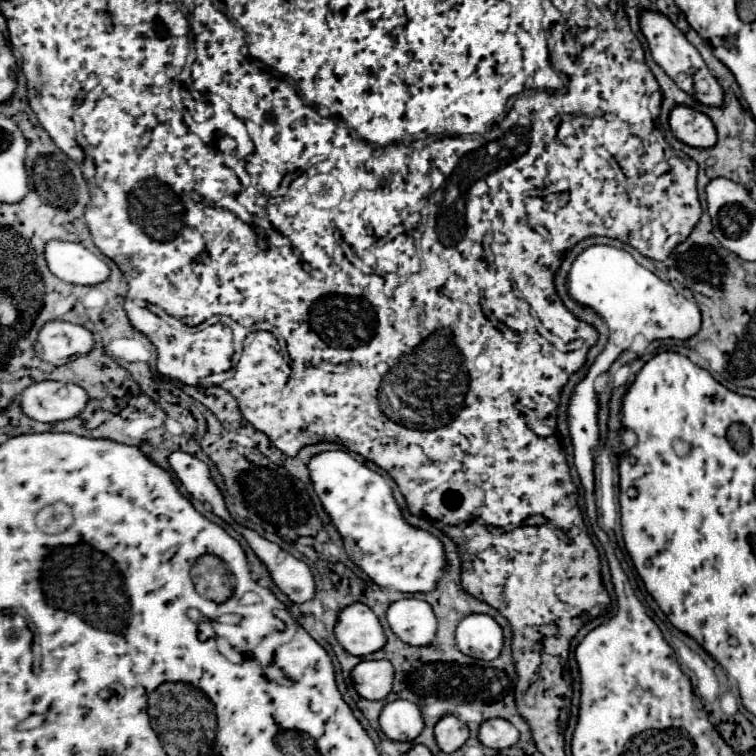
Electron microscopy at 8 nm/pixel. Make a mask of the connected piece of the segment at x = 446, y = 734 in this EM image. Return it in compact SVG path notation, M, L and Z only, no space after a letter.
M445 715L437 725L435 725L435 739L441 751L453 753L457 751L469 737L469 729L465 723L461 723L453 715Z

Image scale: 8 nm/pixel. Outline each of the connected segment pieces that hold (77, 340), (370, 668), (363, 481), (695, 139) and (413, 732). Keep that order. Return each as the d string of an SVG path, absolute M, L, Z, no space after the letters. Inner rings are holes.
M51 321L47 323L47 327L43 327L39 331L37 337L37 351L45 355L47 363L51 365L65 365L81 355L87 355L95 345L93 333L89 329L85 329L83 325L75 325L75 323L67 323L67 321Z
M361 661L353 669L353 683L365 699L385 699L393 687L393 665L389 661Z
M325 451L309 463L311 481L325 511L331 515L343 537L347 555L377 585L401 593L435 591L439 577L449 571L443 543L413 525L409 525L393 497L391 485L383 475L371 471L345 451Z
M675 107L669 117L669 125L673 129L673 135L683 141L689 147L697 149L709 149L717 143L717 133L713 127L713 121L691 107Z
M397 699L383 707L379 725L383 733L393 741L413 741L425 727L419 707L403 699Z

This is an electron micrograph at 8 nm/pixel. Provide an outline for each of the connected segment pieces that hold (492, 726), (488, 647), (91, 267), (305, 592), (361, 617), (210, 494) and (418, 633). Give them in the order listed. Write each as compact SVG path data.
M489 719L479 731L479 741L491 749L507 749L519 741L519 731L507 719Z
M467 615L457 627L457 647L475 659L497 659L503 649L503 629L489 615Z
M51 241L45 247L45 259L53 275L75 285L97 285L111 275L109 265L81 243Z
M243 529L243 537L249 541L255 555L267 565L277 587L293 601L305 603L315 595L315 579L307 563L285 553L279 545L263 539L253 529Z
M353 603L341 611L335 635L345 651L357 657L375 653L387 643L377 615L365 603Z
M175 451L171 453L169 457L169 465L173 467L173 471L177 473L179 481L185 485L185 489L199 501L209 501L211 507L213 507L213 513L219 515L223 521L227 523L233 523L227 507L225 507L225 501L223 501L223 495L219 491L219 487L215 485L215 481L211 479L211 473L209 473L209 467L207 463L203 463L201 459L189 455L189 453L183 453L183 451Z
M415 597L391 603L387 621L395 635L409 645L429 645L437 631L437 617L431 605Z

